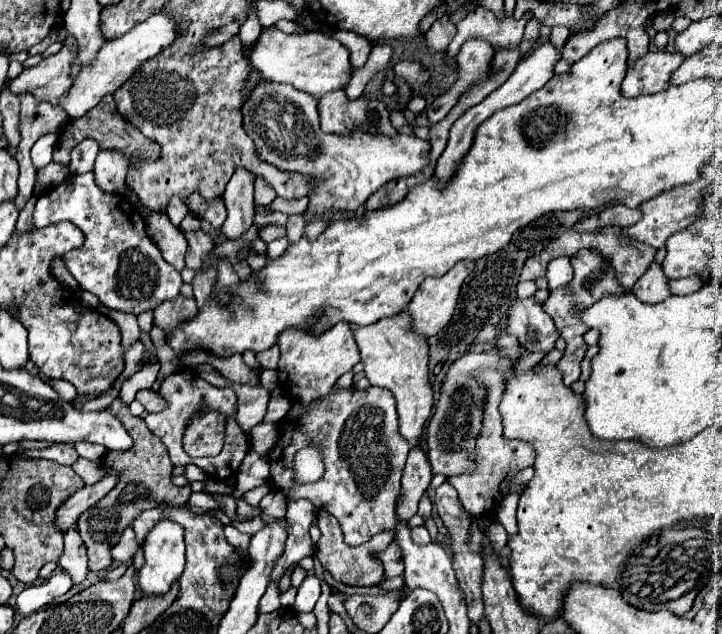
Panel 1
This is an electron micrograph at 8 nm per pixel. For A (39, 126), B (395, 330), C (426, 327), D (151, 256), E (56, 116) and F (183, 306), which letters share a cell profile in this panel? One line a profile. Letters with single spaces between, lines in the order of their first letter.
A E
B
C
D
F

